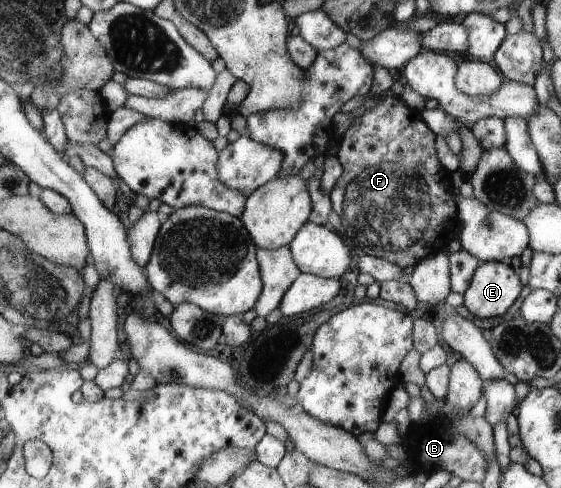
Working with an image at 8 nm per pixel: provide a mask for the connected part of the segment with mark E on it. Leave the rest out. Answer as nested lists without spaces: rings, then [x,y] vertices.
[[[483,262],[463,293],[464,305],[475,317],[501,317],[515,303],[521,289],[523,283],[509,265]]]

